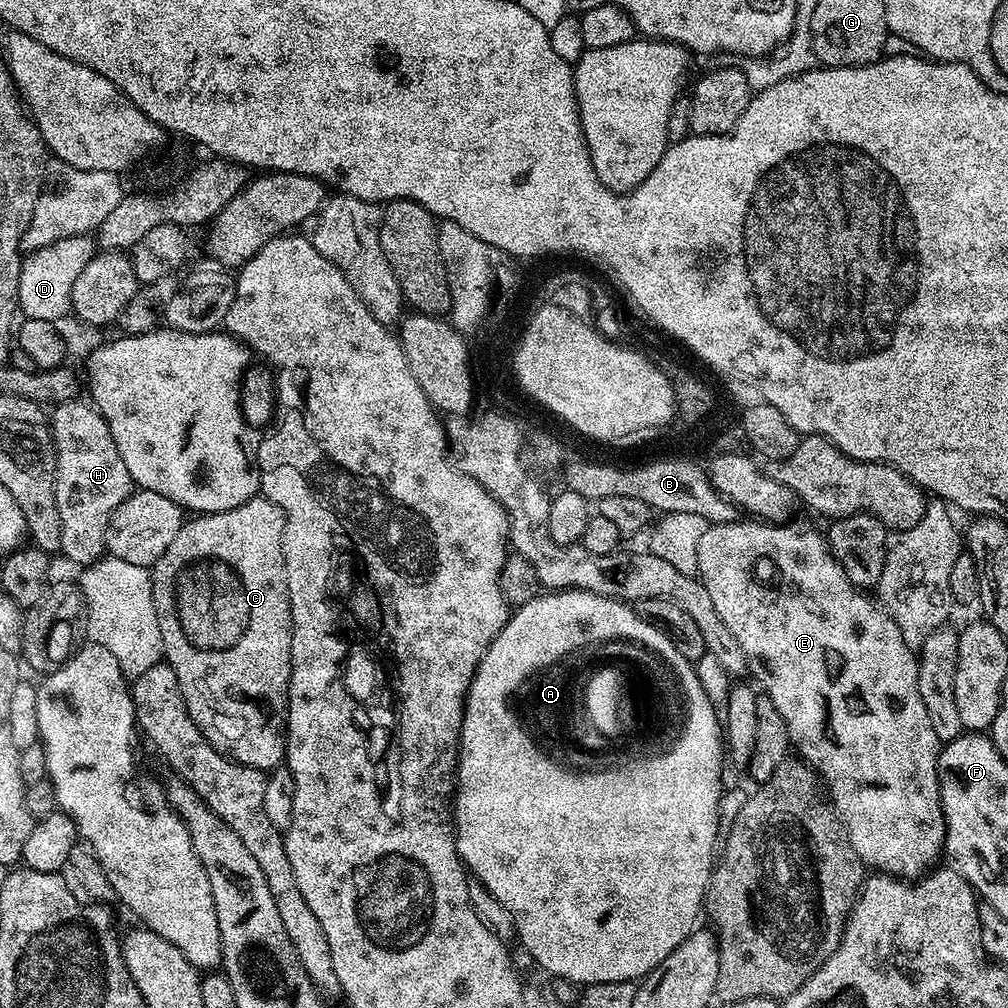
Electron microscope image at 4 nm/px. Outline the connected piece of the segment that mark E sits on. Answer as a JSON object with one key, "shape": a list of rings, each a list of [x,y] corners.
{"shape":[[[740,518],[730,524],[712,524],[702,535],[697,548],[698,577],[709,590],[710,600],[726,630],[737,639],[751,674],[753,672],[764,683],[763,691],[772,699],[774,706],[778,706],[778,714],[782,714],[782,722],[786,722],[791,747],[795,751],[797,748],[801,752],[797,753],[817,769],[822,777],[836,814],[848,834],[848,841],[860,861],[880,874],[897,878],[919,878],[937,863],[935,860],[944,852],[944,811],[936,769],[942,741],[934,734],[930,717],[926,714],[926,706],[922,702],[922,694],[918,694],[917,653],[908,645],[906,638],[902,638],[902,630],[898,630],[891,614],[867,591],[850,582],[846,570],[842,570],[836,556],[828,549],[825,533],[821,529],[819,532],[814,525],[807,524],[804,520],[796,520],[797,518],[787,522],[765,522],[760,518],[744,519],[748,520]]]}

